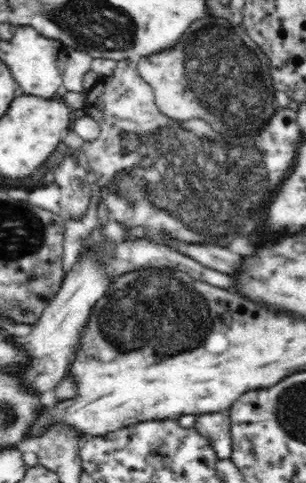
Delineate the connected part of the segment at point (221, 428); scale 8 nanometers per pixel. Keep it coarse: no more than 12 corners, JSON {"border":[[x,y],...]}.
{"border":[[230,410],[196,415],[220,460],[231,459]]}

